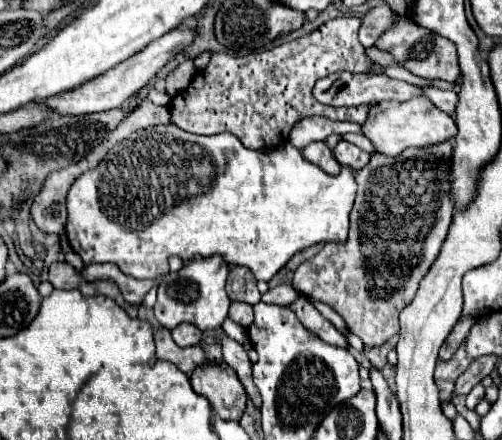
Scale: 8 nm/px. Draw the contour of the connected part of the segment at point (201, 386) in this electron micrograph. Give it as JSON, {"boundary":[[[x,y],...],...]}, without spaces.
{"boundary":[[[206,363],[194,369],[190,383],[198,395],[204,395],[210,401],[220,419],[240,421],[248,397],[232,367],[226,363]]]}

